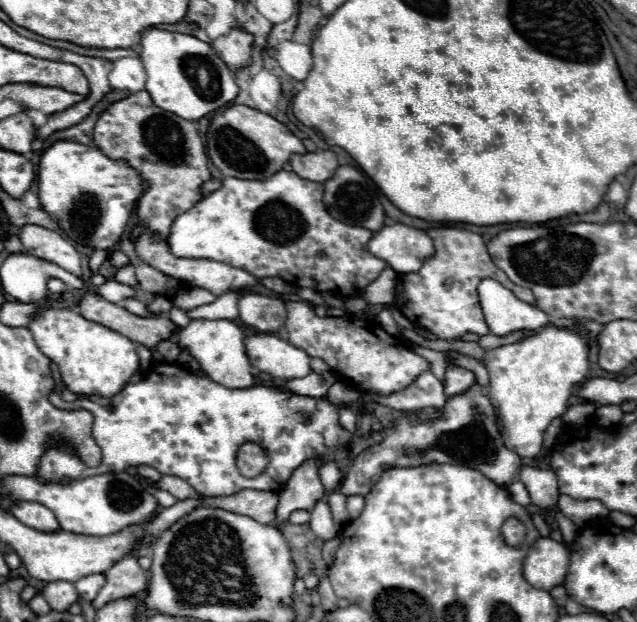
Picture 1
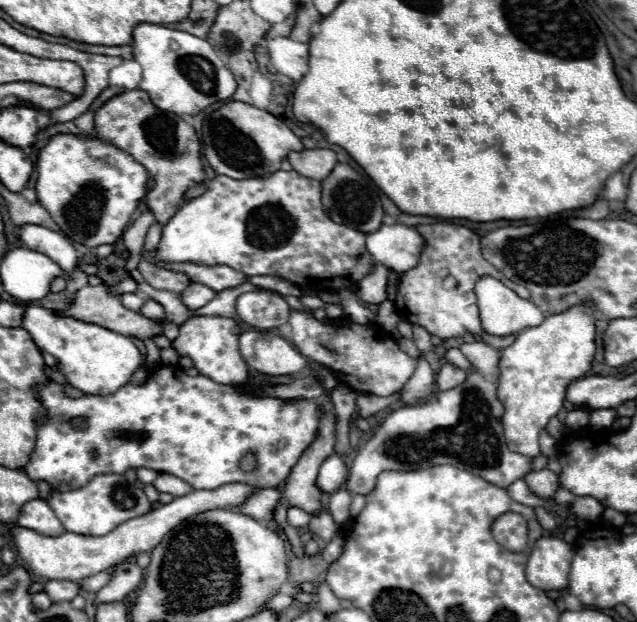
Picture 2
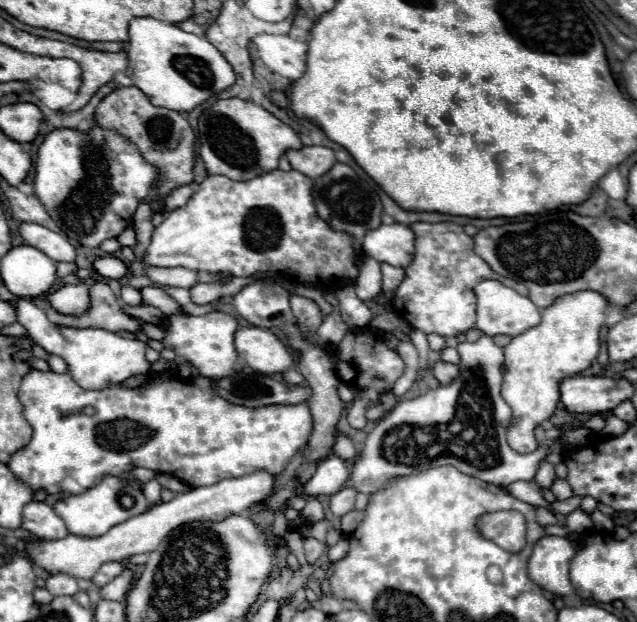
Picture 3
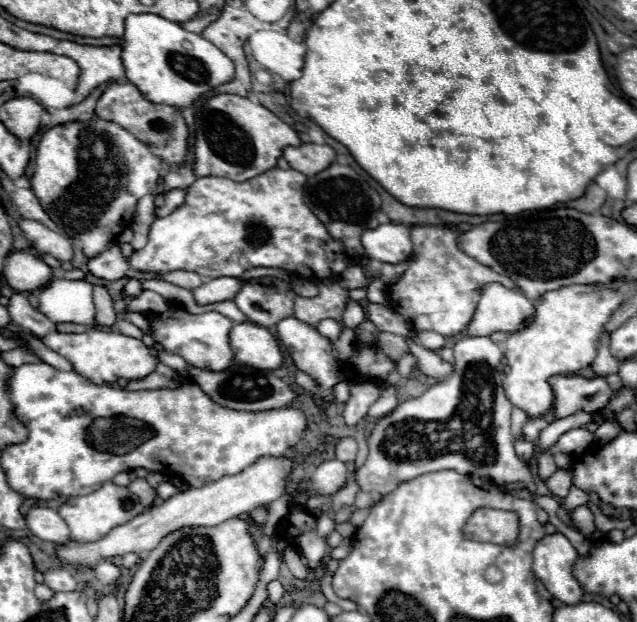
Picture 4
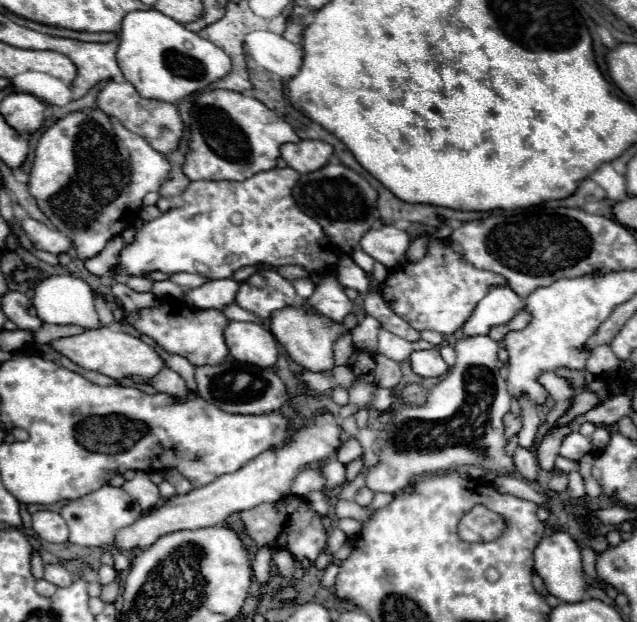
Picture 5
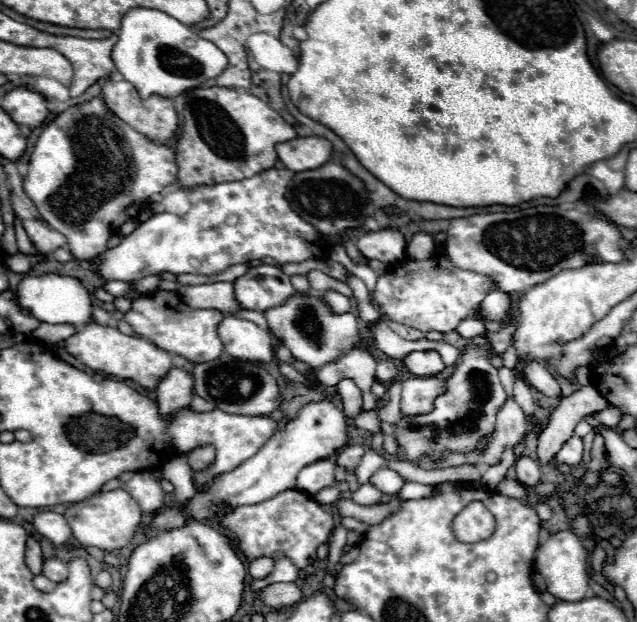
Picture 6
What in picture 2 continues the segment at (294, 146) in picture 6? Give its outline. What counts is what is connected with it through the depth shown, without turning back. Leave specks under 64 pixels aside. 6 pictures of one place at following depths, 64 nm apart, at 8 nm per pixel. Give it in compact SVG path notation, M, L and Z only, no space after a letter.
M326 148L290 152L288 160L298 174L314 180L324 180L324 176L328 176L328 172L332 172L332 168L338 164L336 154Z

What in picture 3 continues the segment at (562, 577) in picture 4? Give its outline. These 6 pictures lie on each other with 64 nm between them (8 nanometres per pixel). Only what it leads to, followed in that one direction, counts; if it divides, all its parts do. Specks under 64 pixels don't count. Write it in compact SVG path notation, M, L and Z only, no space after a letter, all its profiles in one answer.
M544 536L534 544L532 556L528 560L528 576L530 580L556 594L556 596L572 596L574 588L568 578L570 560L576 550L568 538Z

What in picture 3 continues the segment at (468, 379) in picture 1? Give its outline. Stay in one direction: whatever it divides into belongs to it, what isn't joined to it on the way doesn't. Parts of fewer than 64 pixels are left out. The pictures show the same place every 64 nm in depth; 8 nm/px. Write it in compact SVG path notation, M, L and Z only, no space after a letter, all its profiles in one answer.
M438 362L434 368L432 368L434 376L438 378L438 382L444 386L444 384L452 384L452 380L456 380L456 376L460 376L460 368L454 366L454 364L448 364L448 362Z

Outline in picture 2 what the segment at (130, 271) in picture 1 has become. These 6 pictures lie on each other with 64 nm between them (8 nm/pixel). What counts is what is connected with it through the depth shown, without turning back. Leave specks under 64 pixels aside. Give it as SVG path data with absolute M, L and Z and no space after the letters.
M142 210L142 214L126 228L126 232L124 232L124 246L126 246L128 252L130 252L130 258L128 258L126 266L124 266L126 272L134 270L136 264L140 262L140 258L142 258L142 256L140 256L140 250L142 250L142 246L144 246L146 232L148 232L148 228L150 228L152 224L154 224L152 212L150 212L150 210Z

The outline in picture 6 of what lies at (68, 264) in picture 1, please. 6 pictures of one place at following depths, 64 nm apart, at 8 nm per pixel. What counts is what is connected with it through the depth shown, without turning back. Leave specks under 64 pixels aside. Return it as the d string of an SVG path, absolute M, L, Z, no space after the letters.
M24 220L22 226L24 226L28 238L32 240L32 244L36 246L36 250L40 250L46 256L54 254L58 248L62 248L62 246L68 244L68 240L66 240L64 234L48 228L40 220Z

